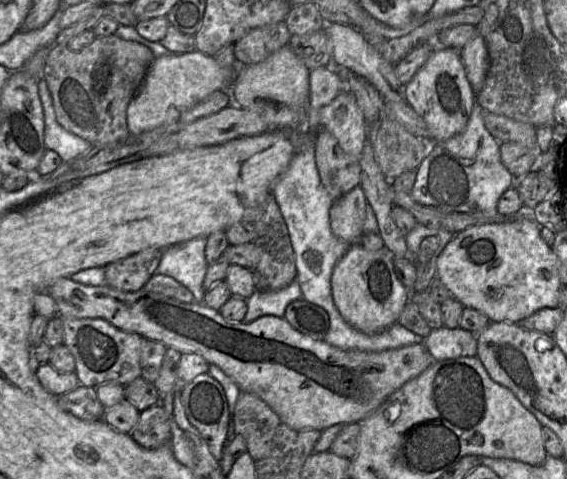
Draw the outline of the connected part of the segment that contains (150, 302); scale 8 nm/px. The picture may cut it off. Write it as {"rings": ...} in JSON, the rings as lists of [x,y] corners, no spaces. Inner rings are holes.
{"rings":[[[59,278],[45,292],[54,299],[58,308],[57,316],[61,318],[103,319],[118,329],[161,342],[167,348],[176,349],[182,354],[202,356],[209,364],[218,366],[241,391],[261,398],[283,423],[295,430],[323,431],[336,424],[361,422],[392,393],[433,364],[424,343],[380,352],[343,350],[324,340],[316,340],[300,333],[281,317],[264,315],[250,323],[227,321],[219,311],[202,303],[182,303],[144,289],[128,292],[108,285],[89,286],[70,278]]]}

